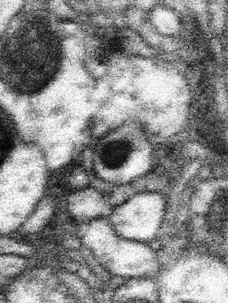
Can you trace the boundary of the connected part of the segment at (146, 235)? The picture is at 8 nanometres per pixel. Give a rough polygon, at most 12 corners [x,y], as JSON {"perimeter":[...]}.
{"perimeter":[[159,192],[136,193],[107,217],[117,235],[155,245]]}

